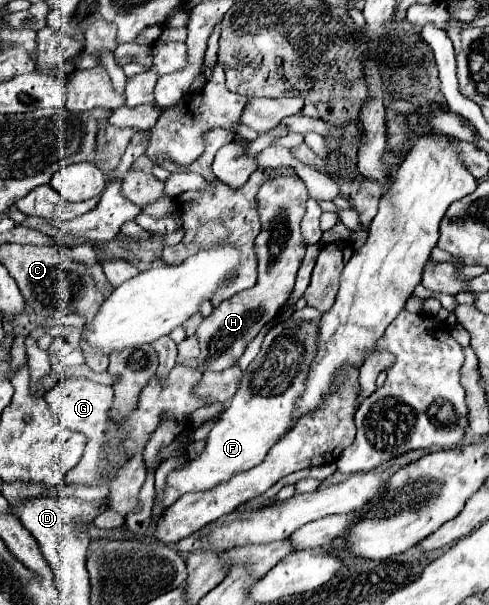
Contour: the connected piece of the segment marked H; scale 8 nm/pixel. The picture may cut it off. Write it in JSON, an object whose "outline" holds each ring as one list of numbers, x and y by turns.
{"outline":[[283,170,281,176,267,180,257,194,257,208,261,216,261,232,255,240,257,258,259,258,259,278,257,284,249,290,237,292,229,300,223,300,209,318,201,322,197,328,197,338,201,344,199,362,205,370,221,372,231,368,237,358,243,354,247,342,251,342,259,330,271,322,277,310,287,302,293,292,297,270,303,262,307,244,301,236,301,218,305,216,305,202,309,194,303,180,289,170]]}

